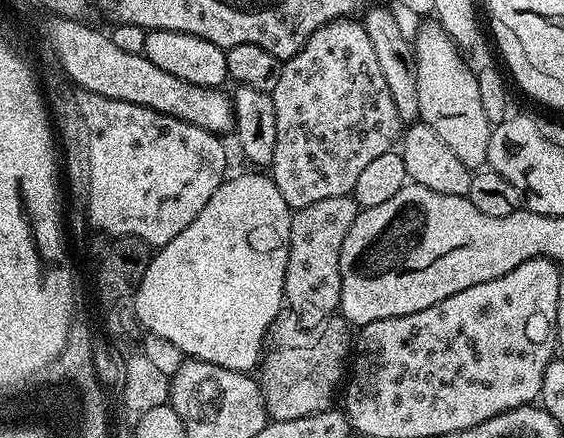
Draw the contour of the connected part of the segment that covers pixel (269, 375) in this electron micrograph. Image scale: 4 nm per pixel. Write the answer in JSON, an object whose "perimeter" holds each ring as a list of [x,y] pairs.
{"perimeter":[[[289,306],[277,313],[265,333],[259,383],[272,421],[289,422],[332,408],[333,397],[347,375],[353,331],[340,314],[323,319],[318,327],[304,328]]]}

